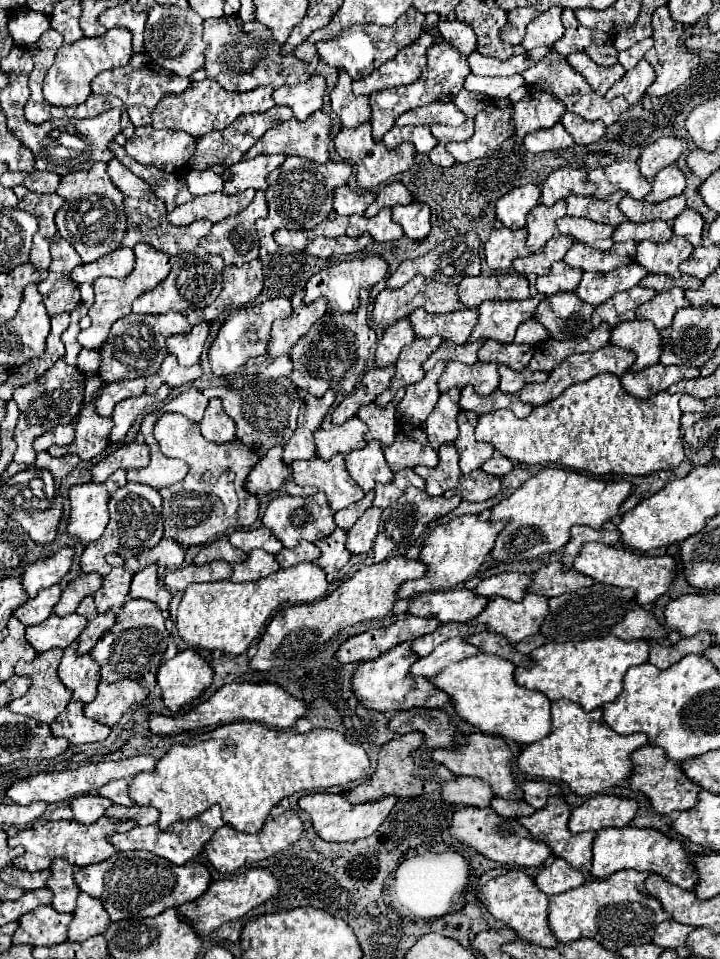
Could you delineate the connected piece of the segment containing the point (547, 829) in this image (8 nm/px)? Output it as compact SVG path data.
M553 795L553 797L549 797L549 801L547 801L547 805L545 805L543 809L535 811L531 817L519 817L517 821L519 821L535 839L543 841L543 843L551 849L551 853L553 853L555 857L561 857L561 859L565 859L571 867L581 869L581 867L585 867L585 865L591 863L591 857L593 857L593 855L591 855L591 843L593 843L595 833L589 831L589 833L571 835L569 829L567 829L567 819L569 819L569 815L571 815L571 809L569 809L569 805L565 803L565 799Z

